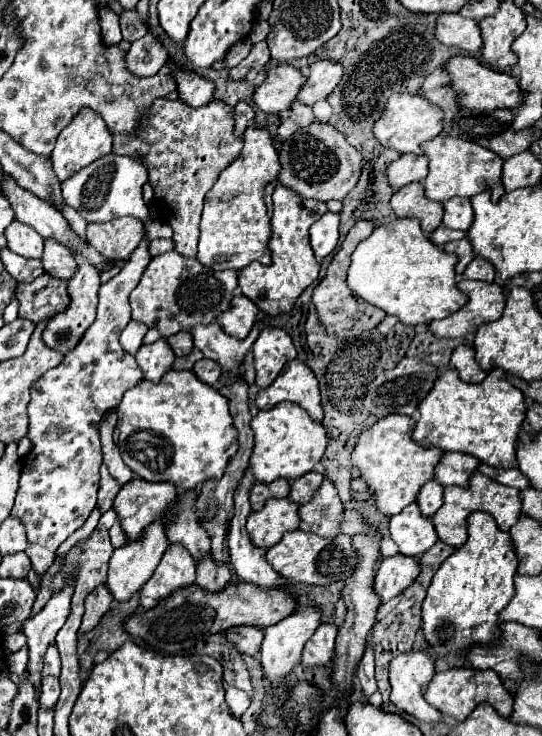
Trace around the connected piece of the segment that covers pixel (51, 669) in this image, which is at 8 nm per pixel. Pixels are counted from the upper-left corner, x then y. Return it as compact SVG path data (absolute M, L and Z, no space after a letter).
M53 646L47 648L47 654L45 654L45 666L43 666L43 676L59 676L61 672L61 658L59 658L59 652Z

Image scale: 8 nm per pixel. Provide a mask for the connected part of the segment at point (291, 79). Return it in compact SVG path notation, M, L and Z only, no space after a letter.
M291 64L269 68L267 80L255 88L253 102L267 114L279 114L281 110L289 110L303 84L305 76Z

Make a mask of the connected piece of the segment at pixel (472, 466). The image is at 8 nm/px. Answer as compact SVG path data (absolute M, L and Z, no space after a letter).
M449 370L439 376L429 396L421 402L421 418L413 430L413 440L425 448L437 446L449 451L435 468L435 480L445 486L467 488L471 474L481 462L493 468L513 468L517 464L515 450L525 408L525 396L507 380L503 370L493 370L481 384L467 384L459 380L457 370Z

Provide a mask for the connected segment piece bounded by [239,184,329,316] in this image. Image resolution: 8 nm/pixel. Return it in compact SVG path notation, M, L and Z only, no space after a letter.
M277 186L273 192L273 218L271 218L271 230L273 236L269 240L269 250L273 254L273 264L263 266L259 262L251 262L247 268L239 272L239 288L241 292L253 300L265 314L277 316L287 314L301 292L317 280L319 276L319 264L313 256L311 244L309 244L309 226L317 222L323 214L327 214L327 204L319 200L307 200L293 192L291 188Z

